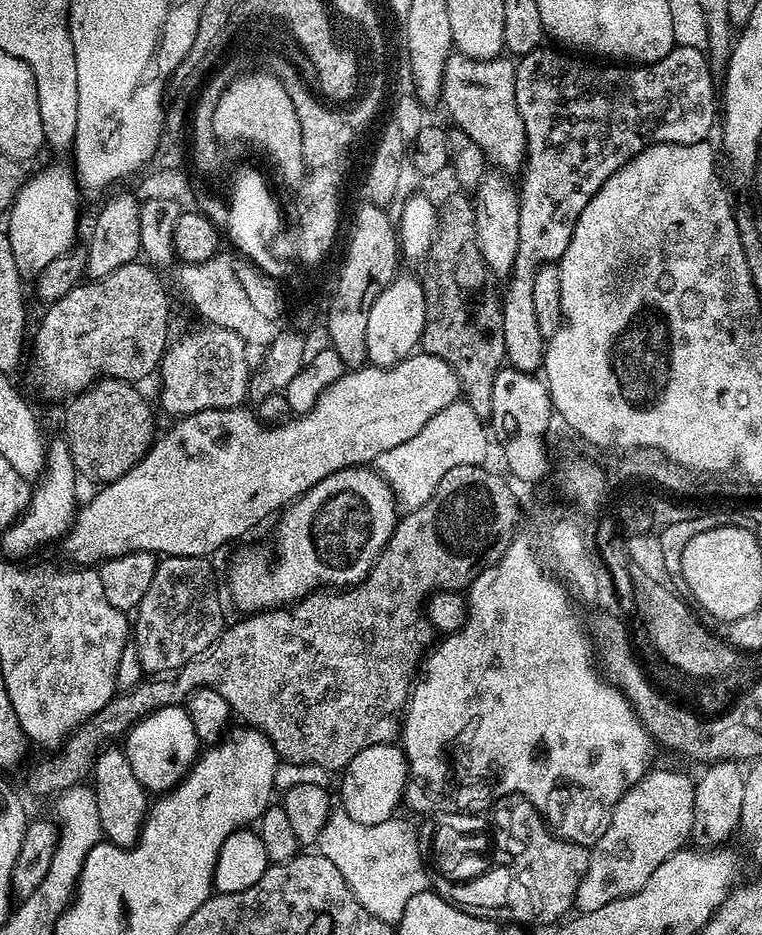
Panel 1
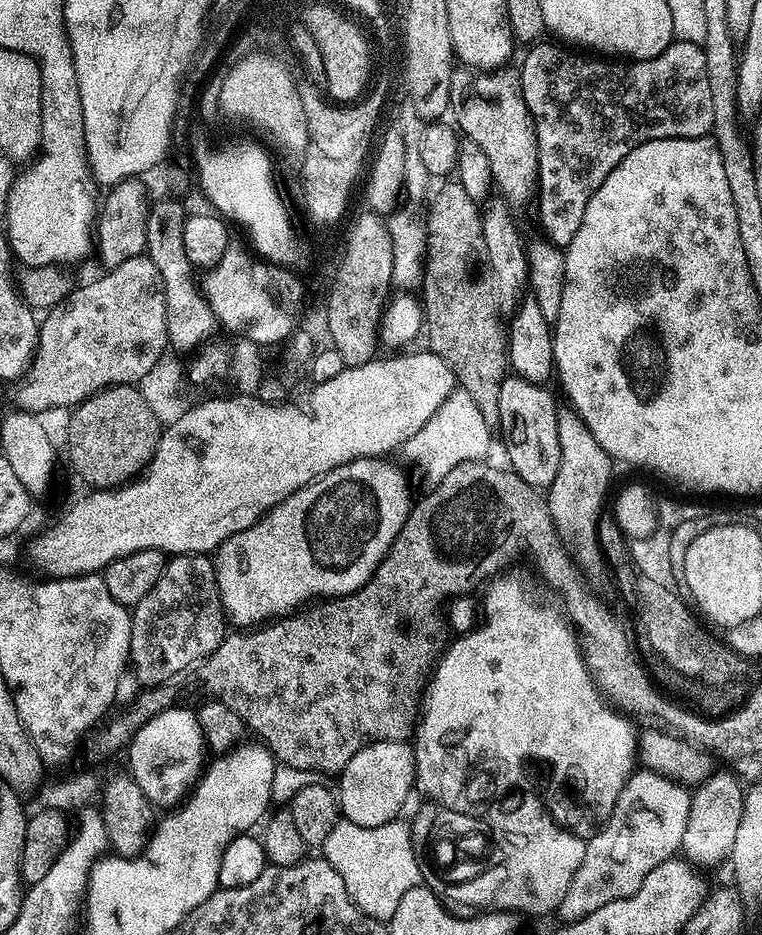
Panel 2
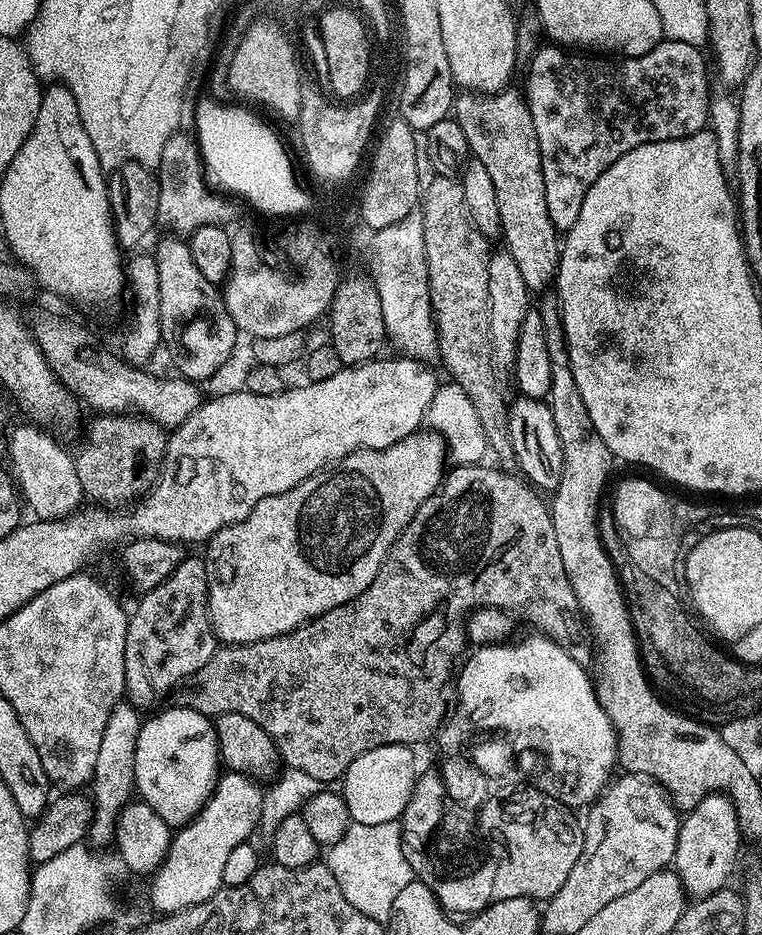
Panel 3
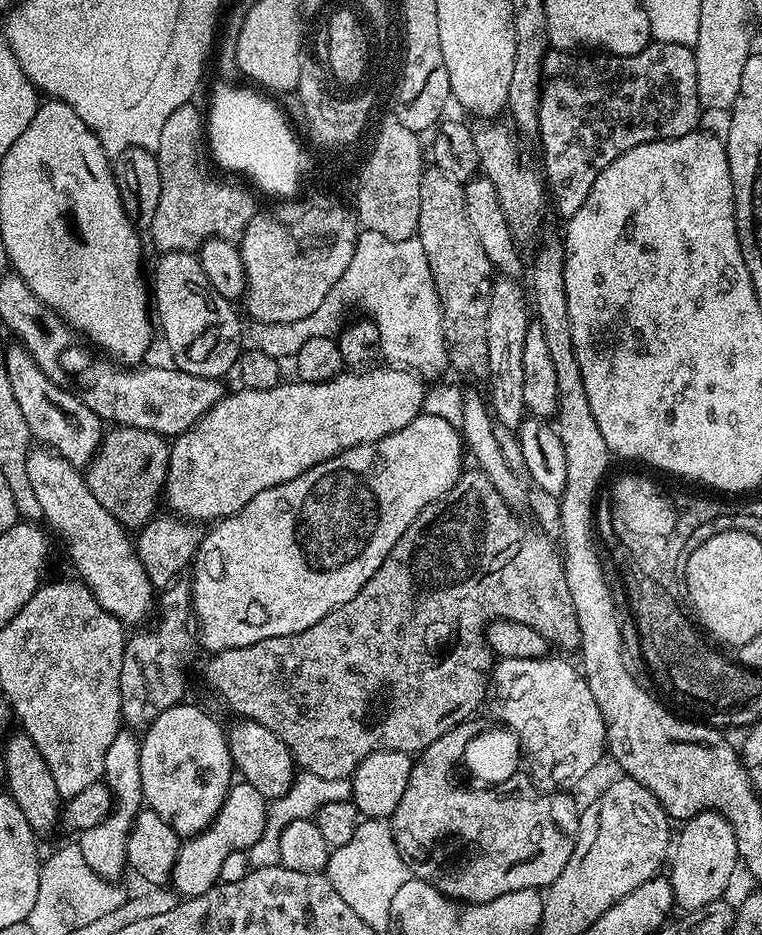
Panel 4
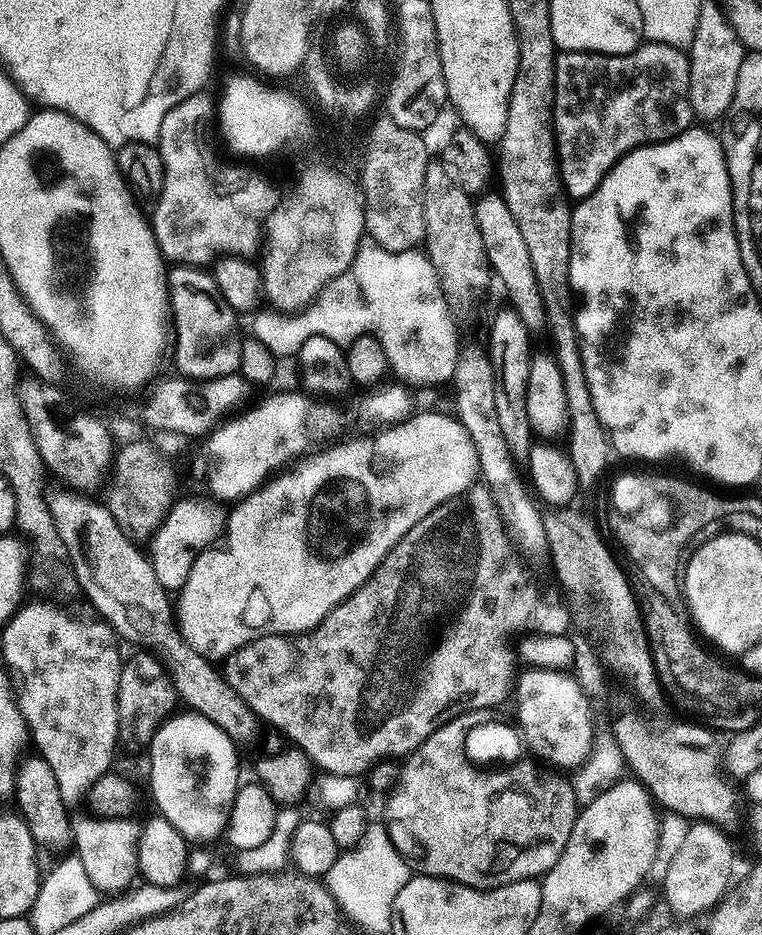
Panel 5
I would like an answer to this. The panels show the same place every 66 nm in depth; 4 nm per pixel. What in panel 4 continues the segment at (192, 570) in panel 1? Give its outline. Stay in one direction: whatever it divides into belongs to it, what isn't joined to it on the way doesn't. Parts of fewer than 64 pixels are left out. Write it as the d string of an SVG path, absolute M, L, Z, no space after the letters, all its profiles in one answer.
M183 580L169 585L159 595L158 606L158 624L134 637L131 635L125 641L122 656L120 715L123 723L136 732L145 731L160 714L175 707L183 699L184 662L190 654L192 644L194 648L194 634L189 631L192 628L191 585Z

